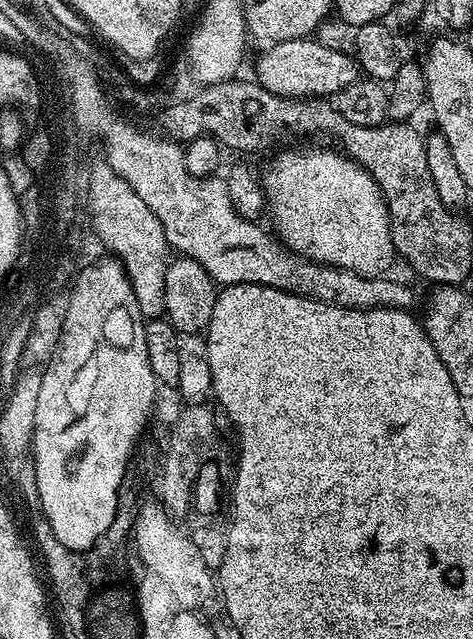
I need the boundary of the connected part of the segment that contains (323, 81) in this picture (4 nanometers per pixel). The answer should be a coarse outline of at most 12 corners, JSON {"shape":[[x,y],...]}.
{"shape":[[312,36],[278,42],[254,78],[280,97],[327,99],[358,78],[352,54]]}

